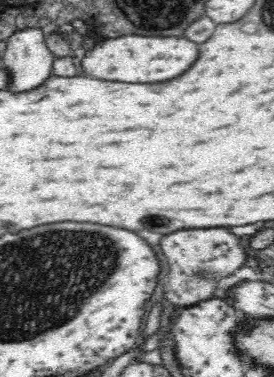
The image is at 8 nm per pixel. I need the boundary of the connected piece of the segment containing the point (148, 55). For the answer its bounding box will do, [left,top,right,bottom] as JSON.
[83,36,199,82]

